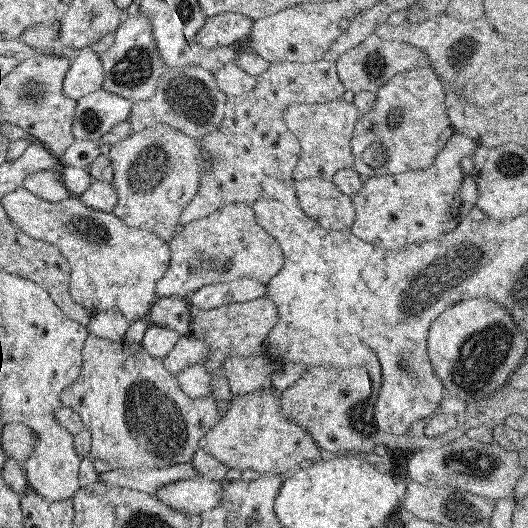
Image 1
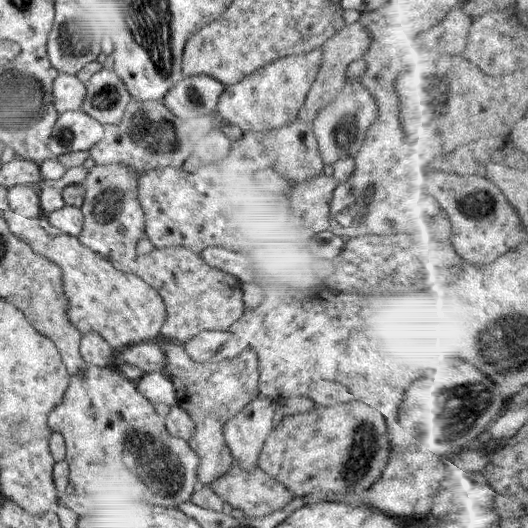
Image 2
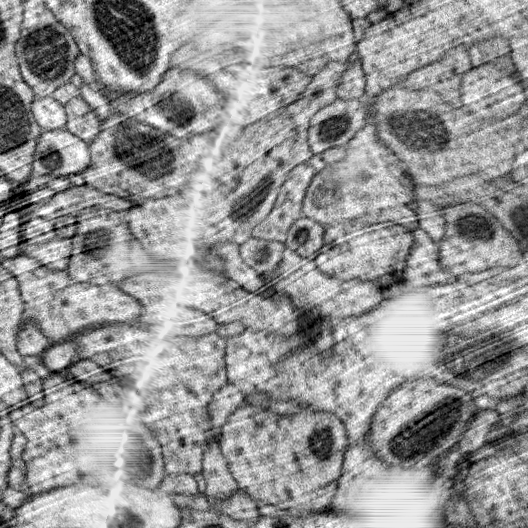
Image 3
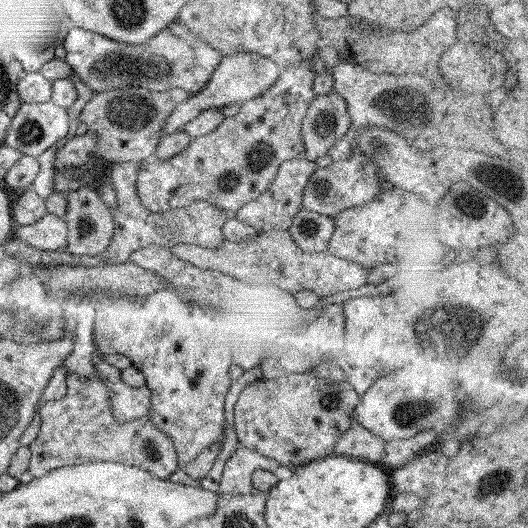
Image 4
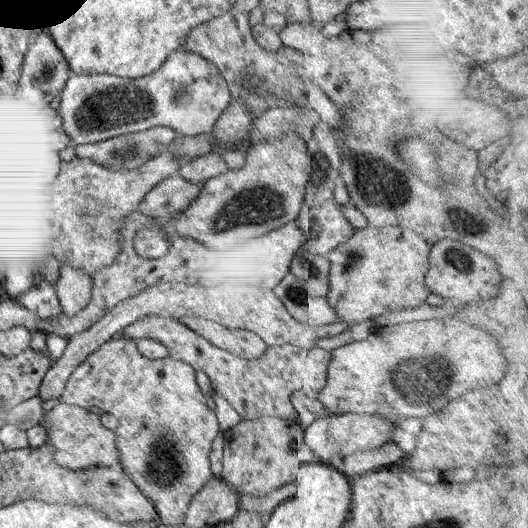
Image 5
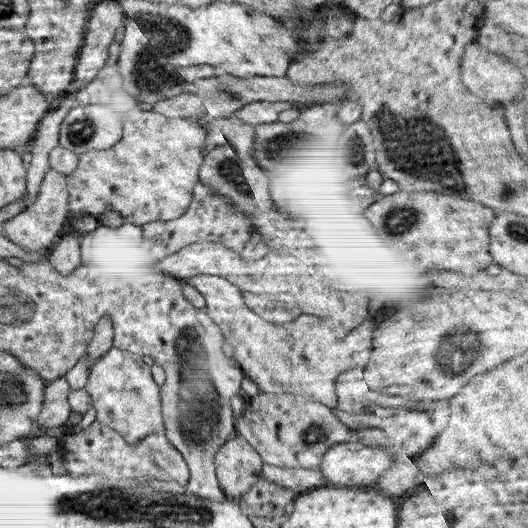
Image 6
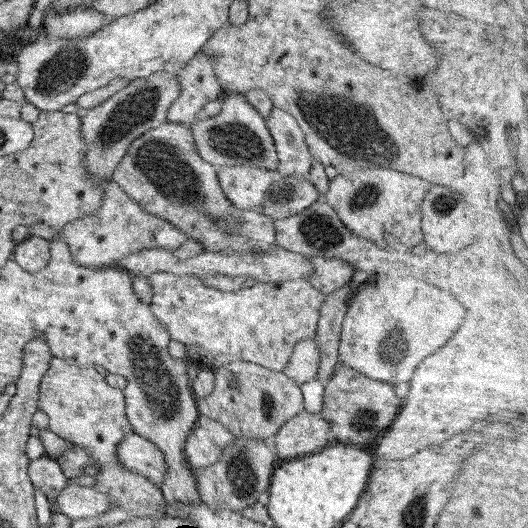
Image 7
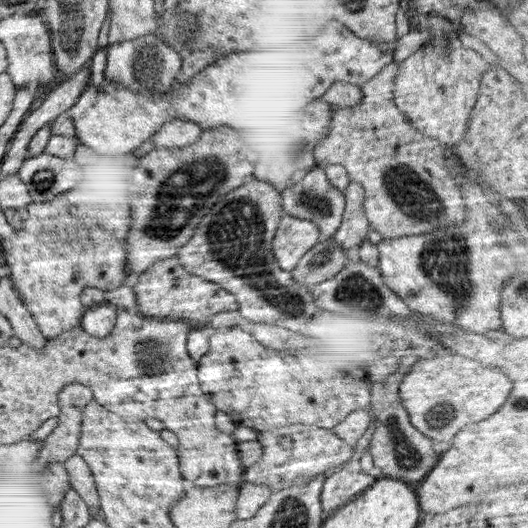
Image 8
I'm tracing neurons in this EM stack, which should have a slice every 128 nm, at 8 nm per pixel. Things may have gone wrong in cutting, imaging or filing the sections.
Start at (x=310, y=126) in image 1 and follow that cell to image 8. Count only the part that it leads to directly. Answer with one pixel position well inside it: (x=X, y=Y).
(x=293, y=241)

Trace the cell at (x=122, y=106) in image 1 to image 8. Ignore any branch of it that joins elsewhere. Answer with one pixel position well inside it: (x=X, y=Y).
(x=44, y=176)

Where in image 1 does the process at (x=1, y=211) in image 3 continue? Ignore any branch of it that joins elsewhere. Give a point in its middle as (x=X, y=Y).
(x=113, y=266)

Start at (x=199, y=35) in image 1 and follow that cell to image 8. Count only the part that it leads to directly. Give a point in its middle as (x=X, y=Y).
(x=109, y=121)

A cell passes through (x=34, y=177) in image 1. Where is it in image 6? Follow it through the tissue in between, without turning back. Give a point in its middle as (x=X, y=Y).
(x=34, y=229)

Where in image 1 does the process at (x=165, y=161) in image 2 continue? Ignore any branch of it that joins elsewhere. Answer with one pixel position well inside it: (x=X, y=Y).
(x=192, y=100)

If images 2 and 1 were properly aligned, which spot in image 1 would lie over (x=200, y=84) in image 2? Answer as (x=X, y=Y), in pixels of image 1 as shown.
(x=218, y=15)

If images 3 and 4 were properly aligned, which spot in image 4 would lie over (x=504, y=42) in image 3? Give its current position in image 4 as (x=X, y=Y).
(x=495, y=6)

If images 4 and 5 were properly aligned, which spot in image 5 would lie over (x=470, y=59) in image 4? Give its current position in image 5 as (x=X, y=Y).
(x=481, y=111)

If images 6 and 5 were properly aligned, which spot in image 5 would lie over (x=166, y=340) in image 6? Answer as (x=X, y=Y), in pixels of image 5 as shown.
(x=122, y=395)

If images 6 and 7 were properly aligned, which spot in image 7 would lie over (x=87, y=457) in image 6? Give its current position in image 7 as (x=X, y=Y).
(x=53, y=456)

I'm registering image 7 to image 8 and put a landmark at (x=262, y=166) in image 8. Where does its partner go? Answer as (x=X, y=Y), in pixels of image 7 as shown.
(x=176, y=105)

